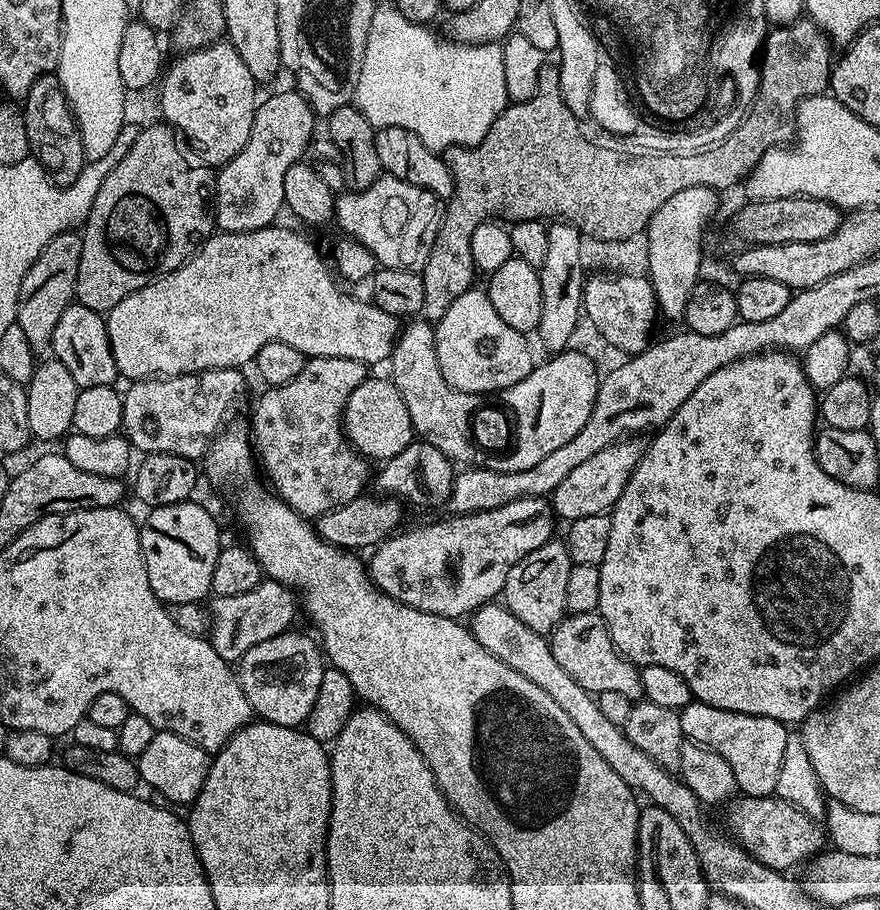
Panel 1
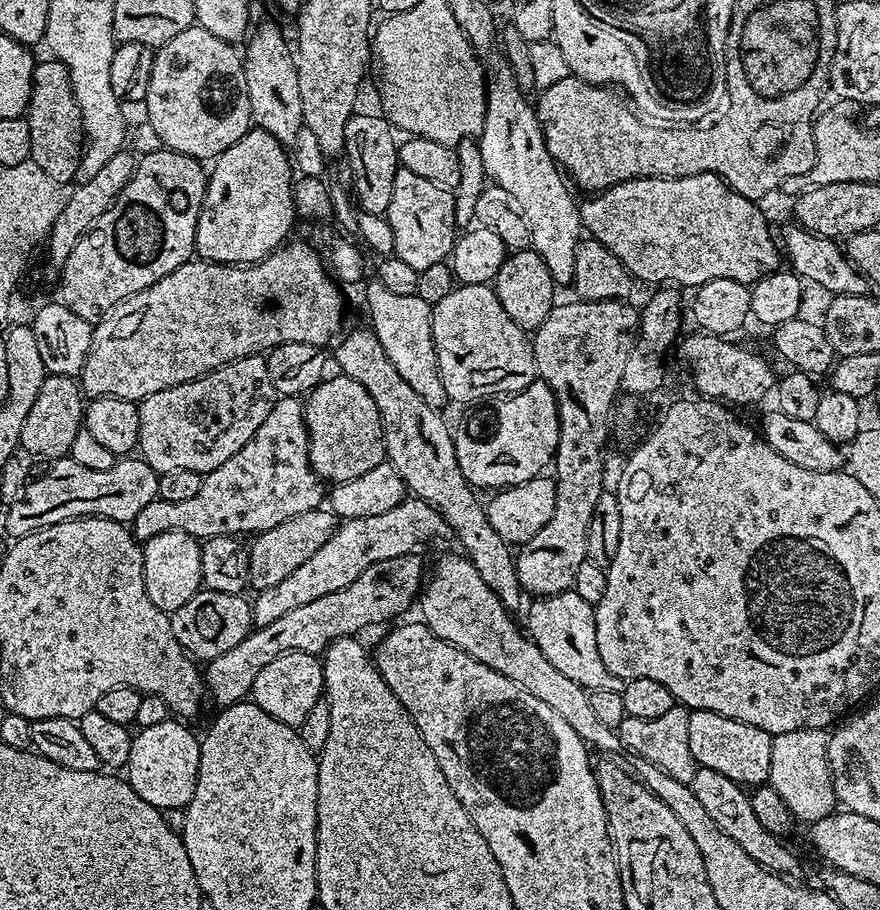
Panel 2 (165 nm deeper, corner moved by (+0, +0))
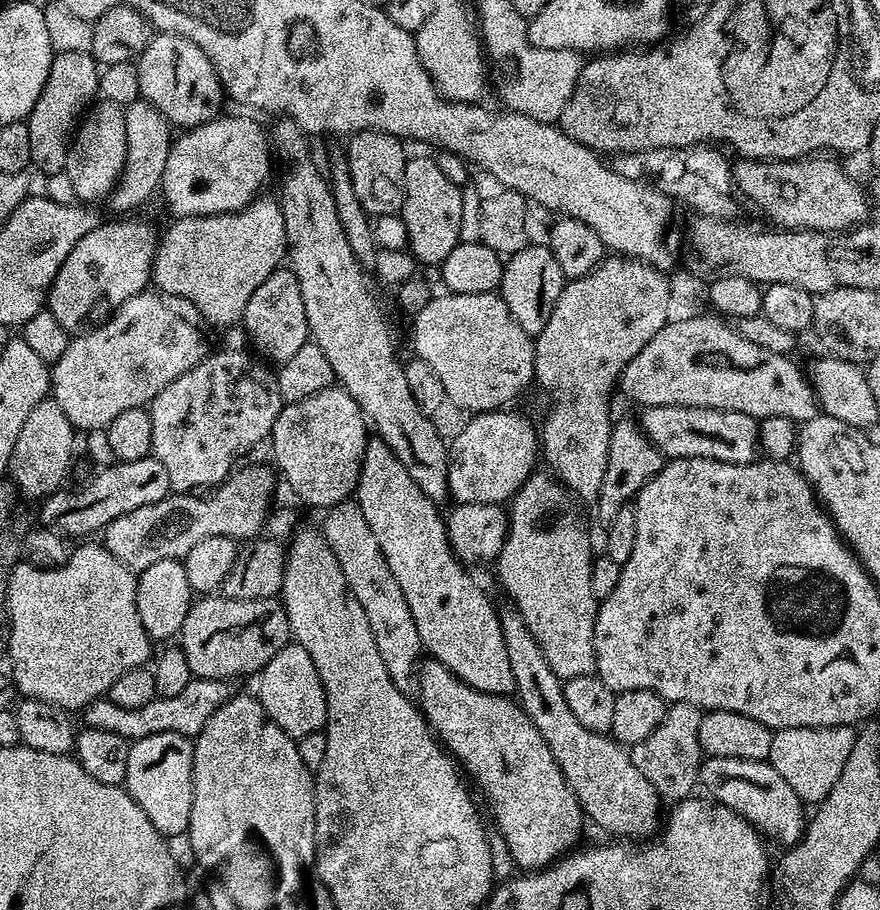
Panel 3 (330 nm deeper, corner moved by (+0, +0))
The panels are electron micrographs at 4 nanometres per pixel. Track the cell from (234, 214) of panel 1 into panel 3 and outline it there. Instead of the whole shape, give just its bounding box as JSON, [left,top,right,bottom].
[151,194,286,328]

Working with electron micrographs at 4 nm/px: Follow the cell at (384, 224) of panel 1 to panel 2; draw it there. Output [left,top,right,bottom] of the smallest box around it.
[386,167,458,272]

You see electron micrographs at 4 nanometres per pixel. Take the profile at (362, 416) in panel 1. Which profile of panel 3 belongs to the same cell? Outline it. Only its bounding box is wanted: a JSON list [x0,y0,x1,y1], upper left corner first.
[270,386,370,510]

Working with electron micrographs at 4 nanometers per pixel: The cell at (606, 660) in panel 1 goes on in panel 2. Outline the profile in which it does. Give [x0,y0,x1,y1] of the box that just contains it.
[527,590,625,691]

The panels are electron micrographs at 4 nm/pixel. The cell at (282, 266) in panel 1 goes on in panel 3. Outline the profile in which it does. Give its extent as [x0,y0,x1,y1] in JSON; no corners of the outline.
[50,290,206,429]

